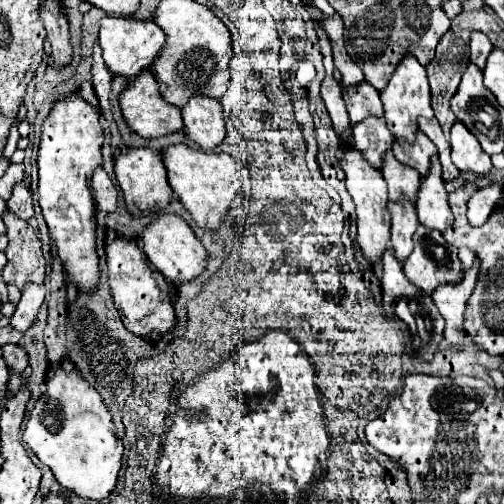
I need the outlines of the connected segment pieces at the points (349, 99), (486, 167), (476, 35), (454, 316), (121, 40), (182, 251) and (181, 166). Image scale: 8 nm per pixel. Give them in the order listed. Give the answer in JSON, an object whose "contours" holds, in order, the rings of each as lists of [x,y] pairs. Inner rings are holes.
{"contours":[[[[368,81],[356,85],[356,87],[342,87],[342,99],[348,107],[348,115],[352,119],[352,125],[360,123],[362,119],[370,115],[384,115],[380,91],[376,91]]],[[[456,121],[450,131],[452,143],[452,163],[462,171],[472,171],[476,175],[486,175],[492,169],[490,157],[480,147],[478,139],[464,127],[464,123]]],[[[472,31],[472,37],[470,37],[470,59],[472,59],[472,63],[476,63],[482,69],[490,51],[492,51],[490,39],[482,31]]],[[[478,261],[466,271],[466,277],[458,285],[438,285],[432,293],[432,301],[436,303],[438,311],[446,319],[446,345],[464,345],[462,337],[462,315],[464,315],[464,305],[472,295],[474,283],[476,283],[476,273],[478,273]]],[[[104,17],[100,23],[102,57],[112,73],[124,75],[128,79],[136,77],[142,69],[148,69],[154,63],[164,41],[166,35],[154,21],[140,21],[134,17]]],[[[164,213],[160,217],[156,217],[142,233],[140,237],[142,241],[142,249],[148,255],[148,261],[172,283],[180,283],[180,281],[188,281],[194,279],[196,275],[200,275],[206,267],[206,249],[202,247],[202,243],[198,241],[198,237],[194,235],[192,227],[174,213]]],[[[184,143],[170,145],[168,149],[164,149],[162,157],[168,171],[168,183],[182,205],[190,211],[192,219],[204,229],[216,229],[222,223],[232,199],[242,189],[238,163],[228,153],[204,153]]]]}

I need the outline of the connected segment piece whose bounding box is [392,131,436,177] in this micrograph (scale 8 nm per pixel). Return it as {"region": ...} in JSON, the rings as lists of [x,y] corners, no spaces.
{"region":[[[416,131],[416,143],[396,139],[392,151],[400,163],[414,167],[424,177],[430,167],[430,157],[436,153],[436,145],[422,131]]]}

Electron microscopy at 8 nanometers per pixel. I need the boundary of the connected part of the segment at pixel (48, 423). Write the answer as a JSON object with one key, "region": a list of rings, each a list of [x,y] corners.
{"region":[[[56,367],[50,377],[46,379],[46,391],[40,395],[40,399],[34,403],[34,409],[28,415],[28,423],[24,429],[24,441],[26,445],[36,453],[36,457],[50,467],[56,481],[74,491],[80,497],[90,499],[104,499],[116,485],[116,477],[120,471],[120,459],[124,445],[120,437],[116,435],[116,427],[112,423],[112,415],[106,409],[104,401],[100,399],[100,393],[74,369],[66,371],[64,367]]]}

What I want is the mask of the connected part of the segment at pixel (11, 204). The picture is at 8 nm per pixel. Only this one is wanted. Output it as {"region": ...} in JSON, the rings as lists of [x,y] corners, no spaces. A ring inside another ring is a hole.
{"region":[[[18,183],[14,187],[12,197],[8,199],[8,211],[12,211],[16,217],[30,221],[34,217],[34,207],[32,207],[32,195],[30,191],[24,187],[24,183]]]}

